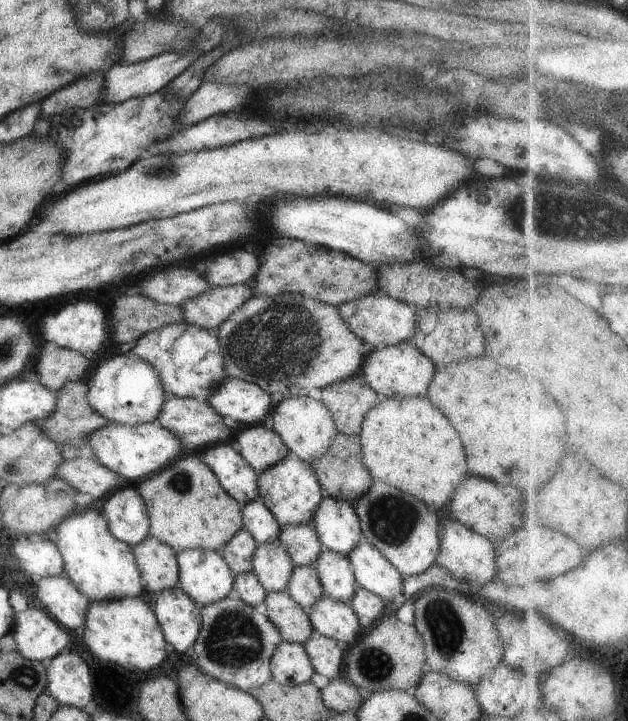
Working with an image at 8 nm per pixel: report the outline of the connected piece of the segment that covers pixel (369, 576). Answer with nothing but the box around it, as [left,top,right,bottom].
[348,540,403,603]

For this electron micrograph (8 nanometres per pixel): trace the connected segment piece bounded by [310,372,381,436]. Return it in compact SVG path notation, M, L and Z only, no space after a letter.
M361 372L314 390L310 396L326 405L332 413L337 432L348 436L359 434L366 412L381 400Z

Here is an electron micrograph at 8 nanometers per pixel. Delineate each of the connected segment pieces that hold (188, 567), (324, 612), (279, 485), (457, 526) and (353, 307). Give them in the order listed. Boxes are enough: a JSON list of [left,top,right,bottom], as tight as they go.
[[175,548,234,606],[308,596,366,647],[257,453,326,526],[436,518,498,586],[336,292,417,348]]

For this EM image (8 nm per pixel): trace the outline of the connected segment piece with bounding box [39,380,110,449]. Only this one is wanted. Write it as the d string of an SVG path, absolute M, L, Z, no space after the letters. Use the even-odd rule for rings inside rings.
M84 381L69 382L60 391L56 391L56 408L54 412L50 412L50 416L46 416L39 425L42 432L48 436L50 440L56 442L60 446L70 444L77 448L82 449L83 446L88 446L88 438L90 432L96 432L98 428L104 428L106 424L110 424L104 416L94 412L90 408L88 400L86 400L86 392L88 392L88 383Z

